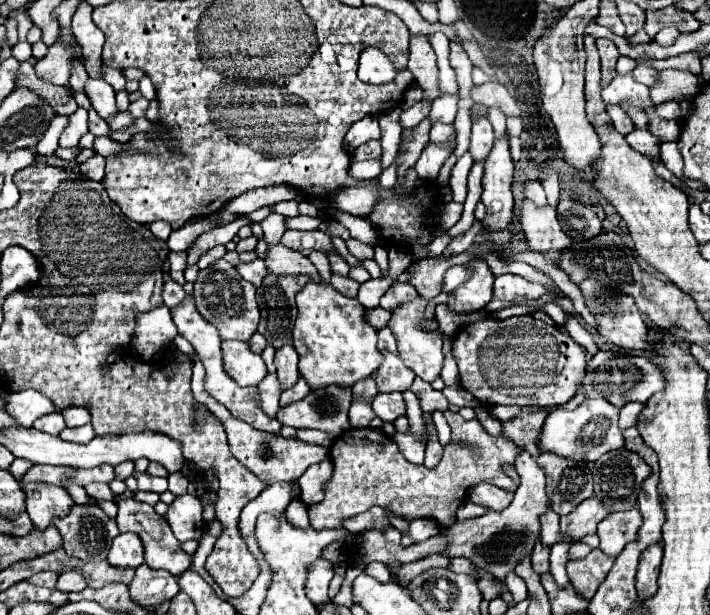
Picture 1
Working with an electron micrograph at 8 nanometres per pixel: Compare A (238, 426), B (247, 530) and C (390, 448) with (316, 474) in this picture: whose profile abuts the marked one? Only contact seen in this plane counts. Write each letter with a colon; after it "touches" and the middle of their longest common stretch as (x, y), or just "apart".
A: touches (309, 466)
B: touches (300, 489)
C: touches (323, 483)

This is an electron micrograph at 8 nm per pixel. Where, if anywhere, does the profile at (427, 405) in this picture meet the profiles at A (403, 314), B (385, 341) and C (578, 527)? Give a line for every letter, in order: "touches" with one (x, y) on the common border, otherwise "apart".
A: touches (423, 380)
B: apart
C: apart

